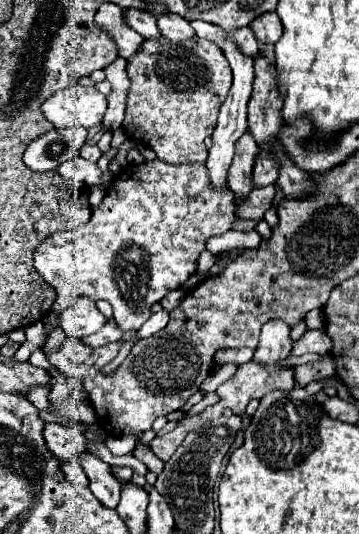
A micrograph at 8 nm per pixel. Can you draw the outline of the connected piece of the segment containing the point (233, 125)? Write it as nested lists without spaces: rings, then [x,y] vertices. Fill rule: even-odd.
[[[194,21],[194,31],[198,37],[202,39],[212,39],[226,55],[230,67],[232,67],[232,73],[234,73],[234,83],[232,83],[232,89],[220,109],[220,115],[218,115],[218,125],[216,125],[216,131],[214,131],[214,145],[210,147],[210,155],[208,155],[208,161],[206,161],[206,167],[208,167],[208,179],[210,179],[210,185],[216,189],[216,191],[230,191],[228,187],[228,167],[230,167],[230,161],[232,161],[232,155],[234,155],[234,143],[242,137],[242,133],[248,129],[246,125],[246,107],[248,107],[248,101],[250,101],[250,95],[252,95],[252,81],[254,81],[254,61],[250,57],[246,57],[244,53],[238,51],[236,43],[232,43],[226,33],[212,25],[212,23],[206,23],[206,21]]]

